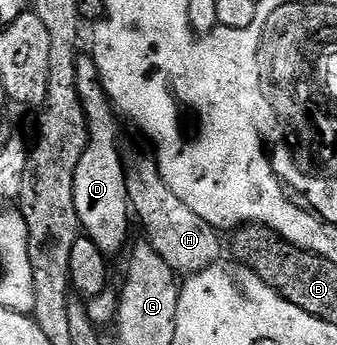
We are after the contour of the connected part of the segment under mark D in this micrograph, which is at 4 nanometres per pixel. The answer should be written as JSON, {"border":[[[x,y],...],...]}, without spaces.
{"border":[[[91,56],[78,57],[77,87],[83,112],[89,119],[89,143],[83,152],[83,160],[79,160],[79,168],[75,168],[75,212],[81,222],[84,237],[90,238],[105,255],[114,256],[124,248],[129,236],[129,218],[131,222],[125,162],[117,147],[118,115],[101,86],[99,68]]]}

